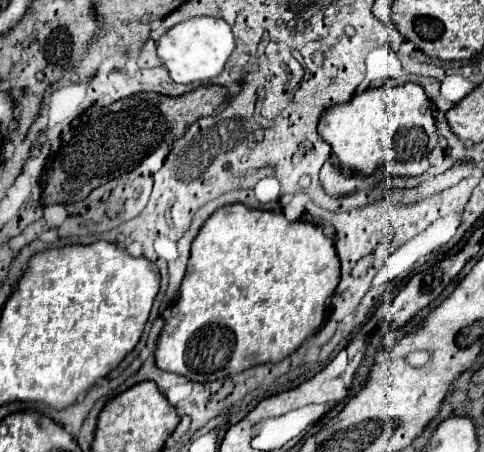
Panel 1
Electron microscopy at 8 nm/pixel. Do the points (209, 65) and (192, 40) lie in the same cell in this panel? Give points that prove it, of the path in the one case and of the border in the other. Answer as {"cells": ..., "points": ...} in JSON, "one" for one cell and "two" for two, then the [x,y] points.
{"cells":"one","points":[[204,53]]}

